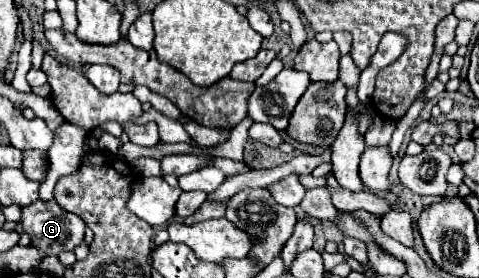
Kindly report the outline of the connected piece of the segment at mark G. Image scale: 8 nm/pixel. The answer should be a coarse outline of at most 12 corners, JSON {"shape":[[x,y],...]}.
{"shape":[[55,200],[25,206],[31,244],[59,256],[83,242],[85,222]]}

